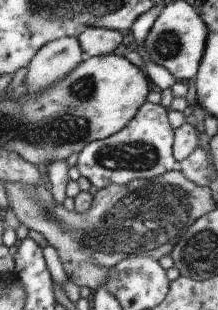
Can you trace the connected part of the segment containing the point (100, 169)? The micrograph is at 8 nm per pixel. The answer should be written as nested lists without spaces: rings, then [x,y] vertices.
[[[142,103],[120,131],[80,149],[75,164],[78,174],[98,191],[110,185],[125,186],[133,180],[150,180],[175,169],[176,162],[171,155],[173,129],[167,115],[168,109],[160,104]]]

